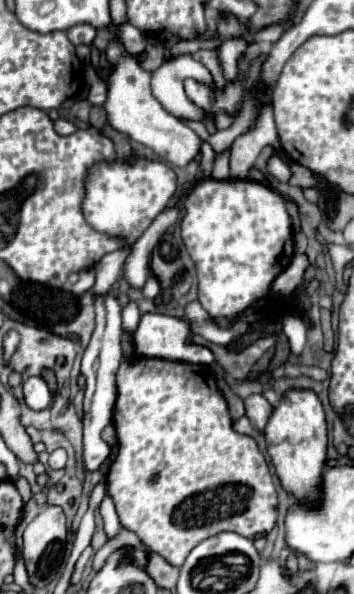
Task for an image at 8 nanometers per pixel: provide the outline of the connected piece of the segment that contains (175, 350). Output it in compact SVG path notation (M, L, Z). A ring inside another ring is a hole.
M144 313L140 317L140 323L138 323L136 331L134 331L136 353L140 353L140 357L164 357L164 359L170 359L170 361L210 365L214 361L212 351L208 347L188 343L190 335L192 335L192 327L190 327L190 323L186 319L160 315L160 313Z

